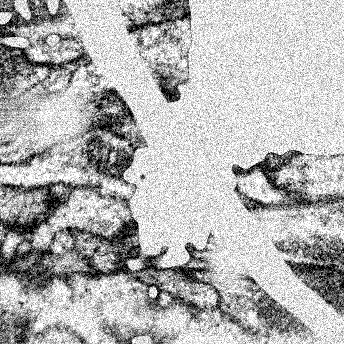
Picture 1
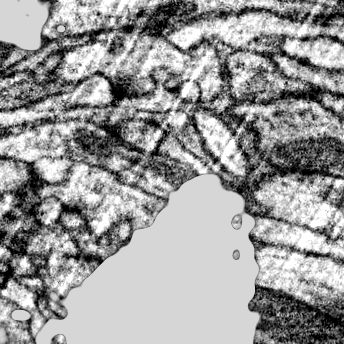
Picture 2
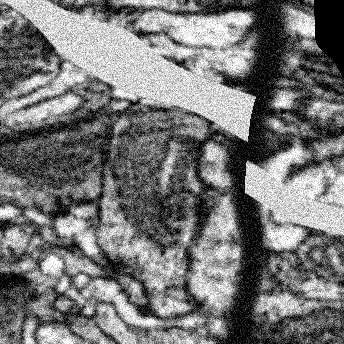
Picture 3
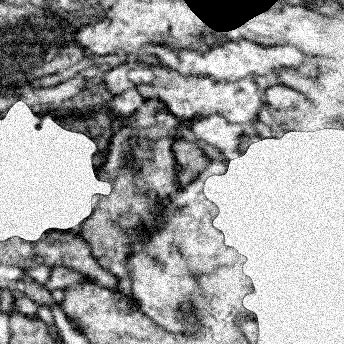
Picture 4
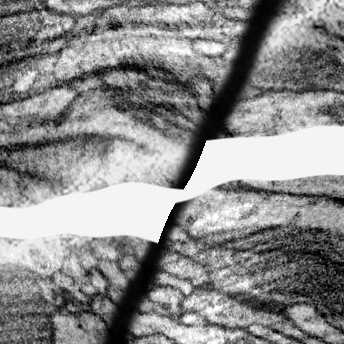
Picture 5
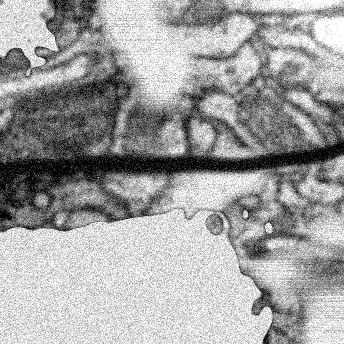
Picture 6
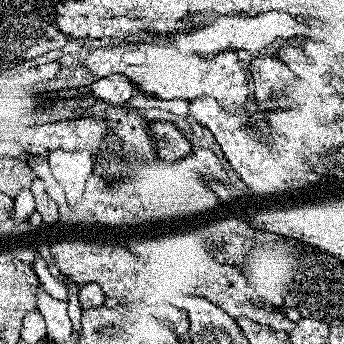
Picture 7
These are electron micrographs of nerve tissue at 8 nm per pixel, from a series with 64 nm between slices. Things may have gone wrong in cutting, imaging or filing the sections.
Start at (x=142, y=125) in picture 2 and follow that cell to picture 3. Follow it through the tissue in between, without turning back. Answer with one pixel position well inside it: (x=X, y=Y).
(x=215, y=158)

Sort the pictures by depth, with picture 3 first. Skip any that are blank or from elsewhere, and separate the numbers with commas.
3, 6, 4, 7, 2, 1, 5

